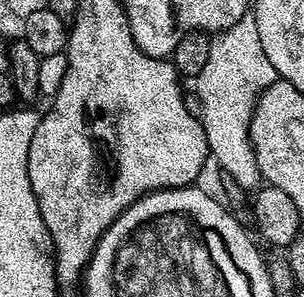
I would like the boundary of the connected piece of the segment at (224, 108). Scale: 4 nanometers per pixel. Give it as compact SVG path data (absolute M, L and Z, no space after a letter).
M254 16L237 19L222 31L214 34L209 47L209 59L205 67L194 74L195 93L199 96L198 116L207 136L207 148L216 161L243 189L254 191L260 188L261 178L251 146L251 120L260 95L277 79L269 55L261 51L261 35L257 35Z

